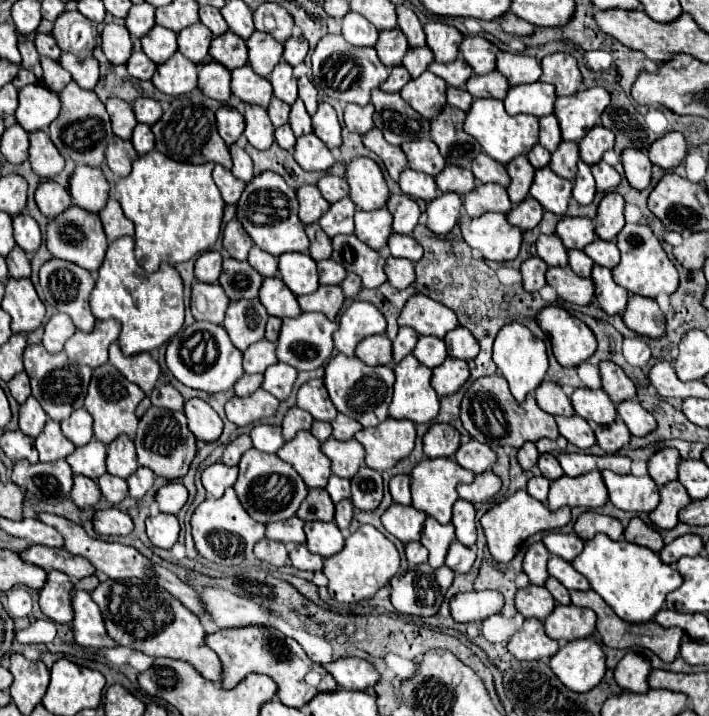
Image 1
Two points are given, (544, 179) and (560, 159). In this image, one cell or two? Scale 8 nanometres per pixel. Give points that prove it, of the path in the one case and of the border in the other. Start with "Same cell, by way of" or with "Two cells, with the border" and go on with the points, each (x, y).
Two cells, with the border (548, 167), (551, 168), (551, 170), (553, 170), (553, 172), (555, 172), (557, 176), (565, 178), (565, 180), (572, 181)

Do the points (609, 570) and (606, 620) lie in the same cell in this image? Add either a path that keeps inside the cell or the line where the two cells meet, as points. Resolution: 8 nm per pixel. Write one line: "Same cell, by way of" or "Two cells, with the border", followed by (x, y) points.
Two cells, with the border (591, 589), (607, 602), (612, 611), (621, 620), (631, 624), (645, 623), (653, 620)

